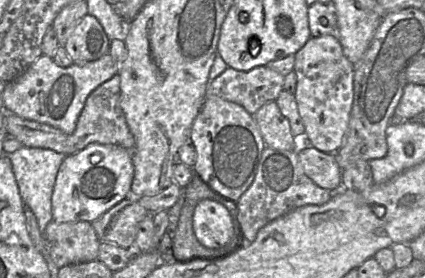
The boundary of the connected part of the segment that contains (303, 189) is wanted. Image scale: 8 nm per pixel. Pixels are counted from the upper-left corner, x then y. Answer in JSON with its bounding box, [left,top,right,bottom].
[237,146,331,244]

